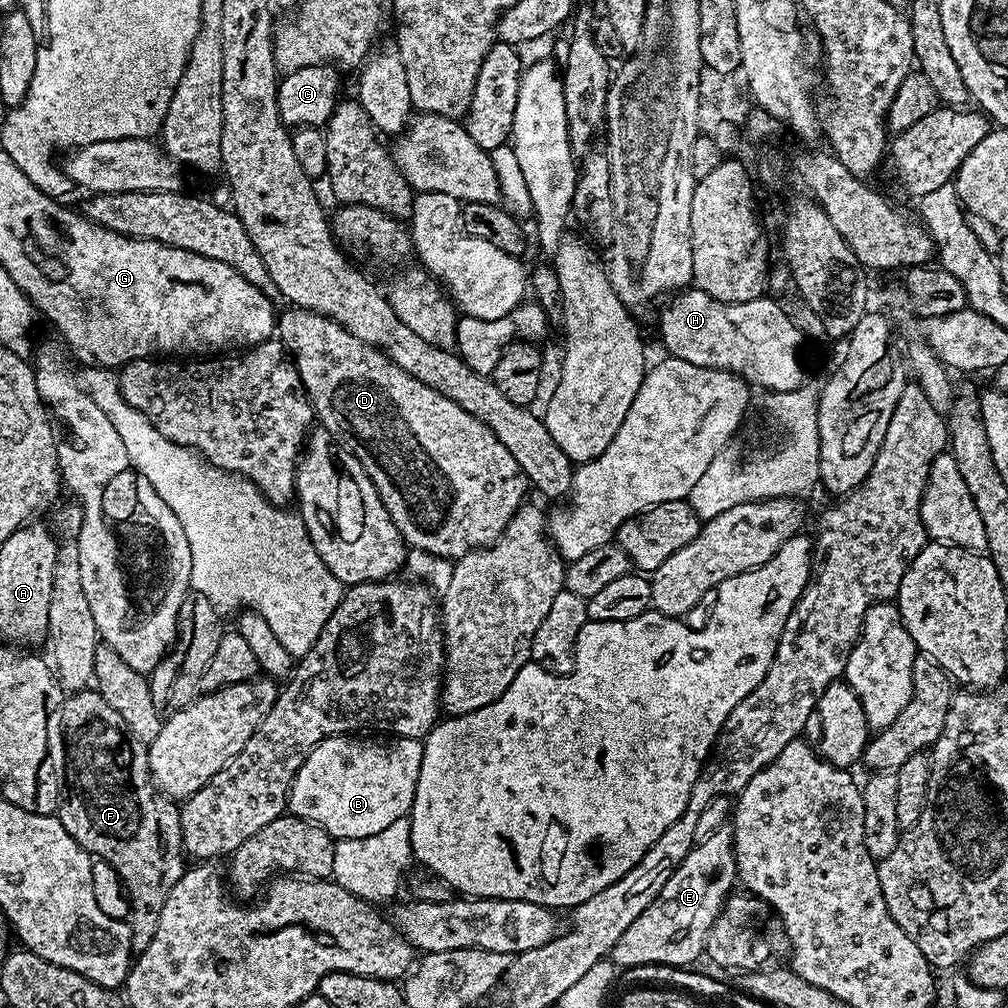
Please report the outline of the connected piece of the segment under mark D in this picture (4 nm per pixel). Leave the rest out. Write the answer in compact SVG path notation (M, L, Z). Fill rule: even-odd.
M303 310L288 311L292 312L279 317L278 336L285 349L294 357L294 363L300 375L302 391L312 403L315 419L337 440L335 443L339 447L344 448L354 458L358 458L362 470L366 470L370 482L374 482L380 495L380 501L386 506L394 526L398 526L401 536L404 537L405 545L421 548L438 556L459 558L466 555L467 552L473 552L476 548L486 548L495 542L506 530L510 518L514 518L520 505L525 503L524 491L529 491L530 488L528 477L518 466L518 462L514 462L514 454L510 454L510 450L506 450L506 446L502 446L502 442L498 442L498 438L494 438L492 431L482 422L478 422L478 418L474 418L474 414L466 414L466 410L462 410L462 406L458 406L458 402L450 402L450 398L438 394L438 390L418 382L418 378L406 374L406 370L398 367L380 349L372 348L366 342L354 338L354 334L350 334L341 324L331 320L330 317L317 316L315 312Z

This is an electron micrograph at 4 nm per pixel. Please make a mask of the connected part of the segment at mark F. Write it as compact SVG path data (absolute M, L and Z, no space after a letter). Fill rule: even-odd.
M83 690L71 693L71 695L65 699L64 703L60 705L59 725L61 727L64 726L64 748L62 744L62 752L66 757L64 761L64 782L66 791L58 809L60 821L62 822L62 826L66 826L66 830L71 836L84 847L85 852L91 854L97 861L105 860L105 862L116 871L117 878L124 883L124 888L128 891L128 904L132 907L132 920L130 919L132 950L133 953L136 954L142 953L146 950L150 938L154 938L154 930L158 930L158 918L162 918L162 906L166 906L166 898L170 894L170 890L174 890L178 878L182 878L182 874L186 871L186 863L184 864L184 860L186 861L186 853L184 851L184 843L182 842L180 808L177 807L171 799L165 796L152 780L150 766L148 765L147 747L129 736L128 731L124 729L124 723L118 718L118 714L114 714L114 710L110 710L110 706L106 703L106 698L102 698L99 692L95 690Z

